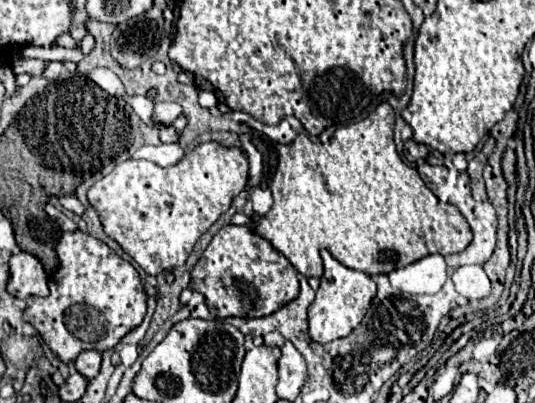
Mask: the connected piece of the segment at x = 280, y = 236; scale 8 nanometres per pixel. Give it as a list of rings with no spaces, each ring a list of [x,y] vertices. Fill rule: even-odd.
[[[382,101],[366,119],[362,119],[360,123],[354,123],[354,125],[346,125],[346,127],[340,127],[336,129],[336,133],[330,137],[330,141],[324,145],[324,143],[318,143],[318,141],[310,141],[306,135],[296,135],[294,143],[290,145],[278,145],[278,167],[276,167],[276,175],[272,179],[272,185],[270,185],[270,191],[274,193],[274,205],[272,209],[258,221],[258,235],[268,239],[276,251],[280,251],[292,265],[298,273],[302,273],[304,277],[321,277],[323,275],[323,262],[320,256],[320,249],[328,249],[332,253],[334,259],[338,259],[342,265],[350,267],[350,269],[356,269],[356,271],[364,271],[368,275],[374,275],[374,273],[390,273],[394,269],[400,269],[400,267],[406,267],[426,255],[432,255],[432,253],[440,253],[440,255],[454,255],[454,253],[460,253],[464,251],[470,243],[472,243],[472,229],[468,229],[468,221],[464,221],[464,215],[450,203],[440,203],[436,199],[436,195],[422,183],[420,175],[416,169],[408,167],[402,163],[402,159],[398,157],[396,153],[396,147],[394,147],[394,139],[392,139],[392,129],[394,129],[394,109],[390,107],[388,101]]]

